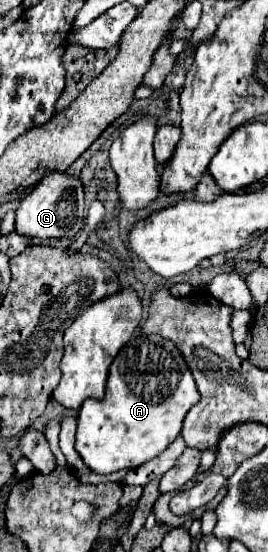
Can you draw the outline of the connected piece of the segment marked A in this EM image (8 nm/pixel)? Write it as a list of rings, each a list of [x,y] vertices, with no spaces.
[[[134,335],[110,365],[110,375],[106,381],[106,397],[102,401],[96,399],[84,401],[78,413],[76,451],[80,453],[84,463],[94,473],[100,475],[114,473],[118,469],[134,469],[158,457],[180,435],[186,413],[198,401],[200,393],[178,347],[170,339],[164,339],[160,335]]]

